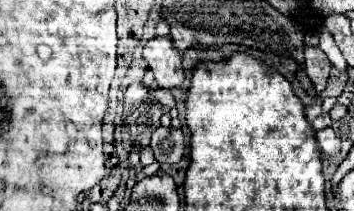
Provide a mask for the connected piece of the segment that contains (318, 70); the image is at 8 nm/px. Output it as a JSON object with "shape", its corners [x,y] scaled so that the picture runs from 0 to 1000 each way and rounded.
{"shape":[[[864,213],[864,289],[859,289],[859,336],[870,346],[870,365],[881,374],[893,431],[910,431],[921,412],[927,384],[927,346],[938,327],[932,280],[921,270],[921,251],[898,223],[876,223]]]}

